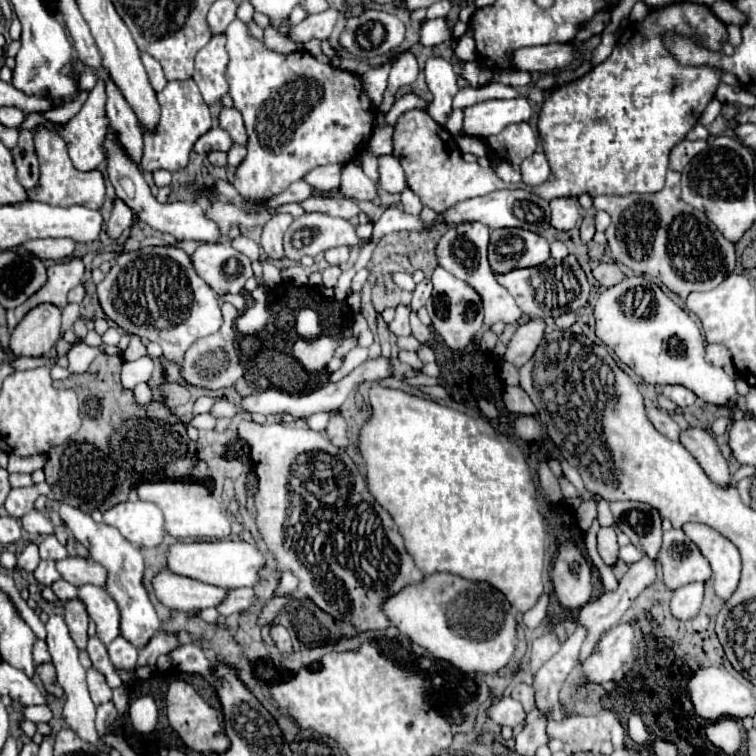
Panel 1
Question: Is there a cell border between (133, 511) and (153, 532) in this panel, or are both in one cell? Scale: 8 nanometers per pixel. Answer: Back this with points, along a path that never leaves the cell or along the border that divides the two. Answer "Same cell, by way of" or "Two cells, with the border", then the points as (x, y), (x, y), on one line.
Same cell, by way of (140, 524)

